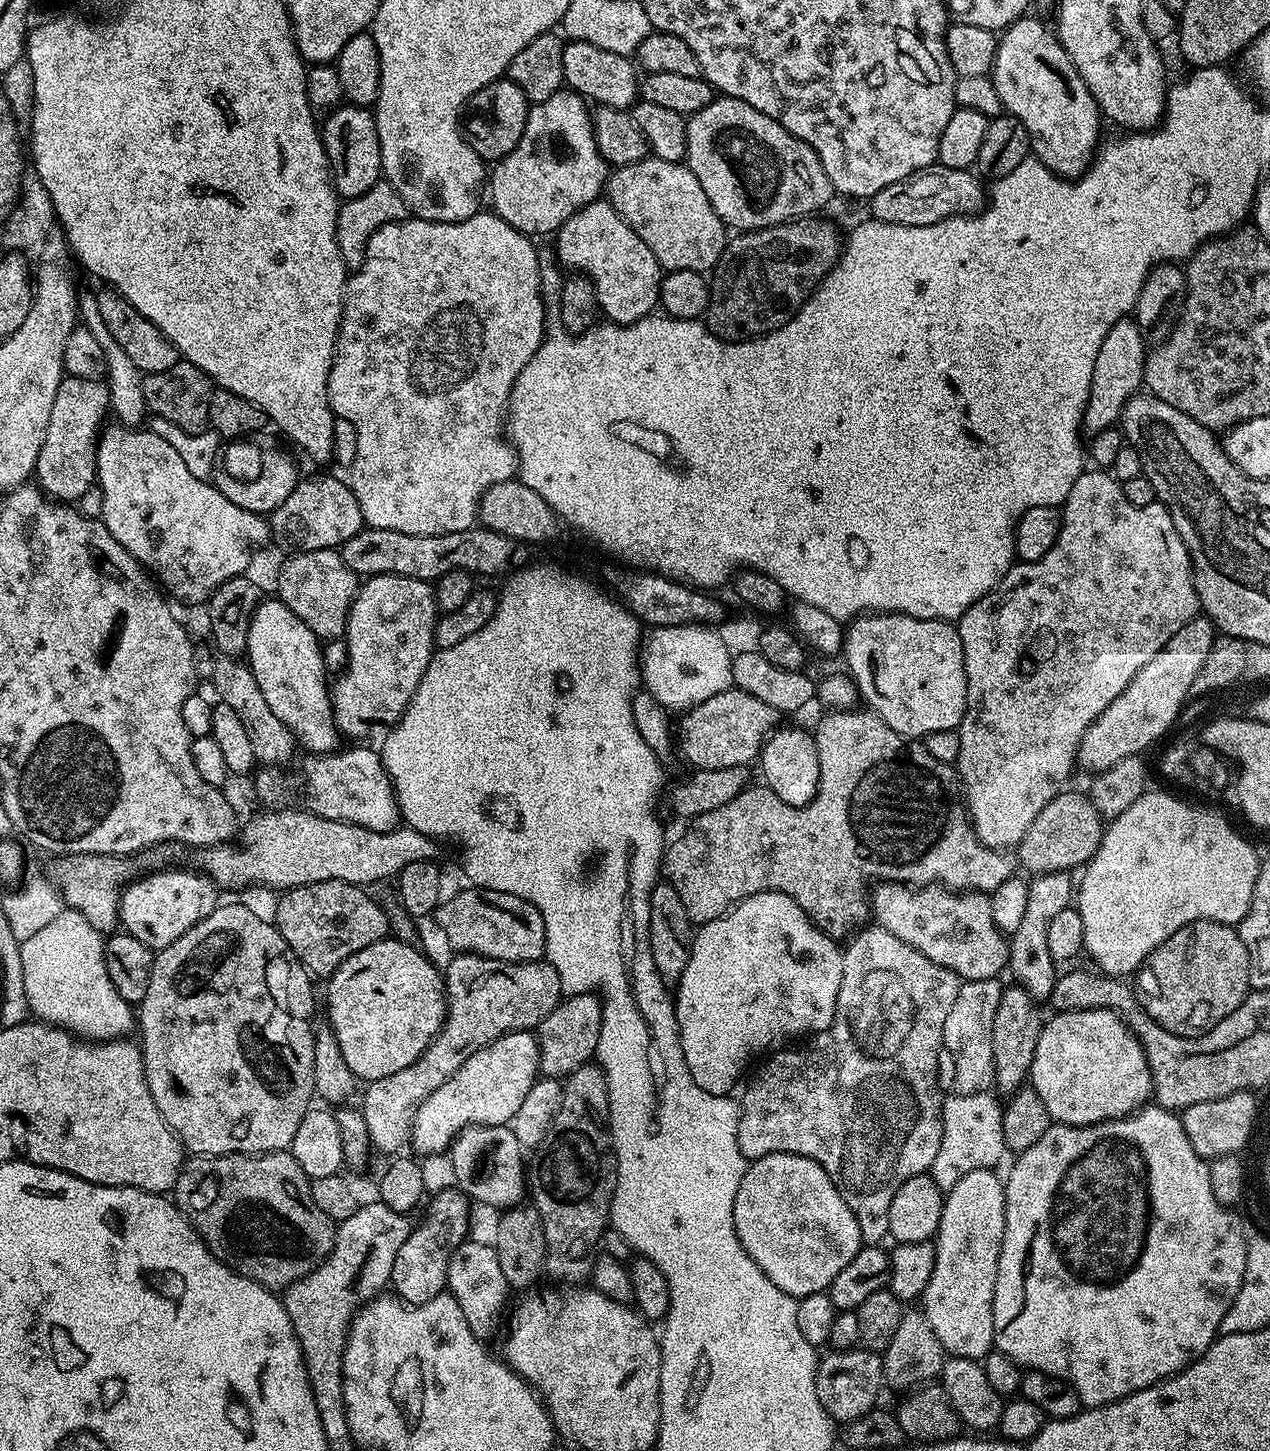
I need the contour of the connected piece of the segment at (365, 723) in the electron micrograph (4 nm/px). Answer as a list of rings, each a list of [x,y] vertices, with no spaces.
[[[394,574],[369,576],[356,589],[348,612],[347,667],[331,681],[332,714],[345,737],[364,736],[372,724],[395,725],[406,710],[436,647],[438,609],[433,585]]]

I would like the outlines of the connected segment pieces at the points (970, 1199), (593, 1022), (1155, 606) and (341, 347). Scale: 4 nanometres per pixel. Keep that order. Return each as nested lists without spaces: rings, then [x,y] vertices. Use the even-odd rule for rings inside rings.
[[[991,1168],[974,1170],[949,1189],[944,1198],[942,1218],[934,1237],[936,1245],[934,1274],[930,1274],[930,1282],[922,1297],[922,1311],[926,1322],[930,1322],[930,1330],[934,1330],[938,1342],[942,1342],[948,1356],[983,1361],[994,1348],[992,1303],[994,1286],[998,1278],[998,1258],[1002,1250],[1002,1238],[1006,1226],[1004,1180],[996,1177],[995,1174],[996,1172]]]
[[[594,992],[561,999],[559,1006],[539,1024],[535,1033],[540,1044],[540,1072],[548,1078],[567,1078],[574,1070],[589,1063],[596,1055],[604,1021],[604,1005]]]
[[[1085,470],[1080,477],[1070,486],[1070,494],[1062,505],[1062,519],[1060,521],[1060,533],[1054,542],[1054,546],[1042,558],[1027,562],[1013,563],[1012,568],[1000,580],[1000,585],[992,588],[978,602],[974,602],[964,611],[958,621],[958,631],[962,638],[962,650],[964,651],[964,665],[966,666],[966,678],[968,679],[968,701],[964,717],[959,726],[960,745],[958,746],[958,758],[954,765],[962,785],[962,795],[966,801],[968,814],[972,822],[972,828],[977,838],[986,846],[1001,850],[1012,850],[1017,847],[1026,834],[1030,822],[1038,818],[1038,810],[1050,802],[1050,798],[1065,791],[1068,775],[1072,767],[1077,767],[1076,755],[1080,749],[1082,738],[1086,730],[1130,686],[1134,674],[1158,654],[1186,626],[1191,620],[1195,620],[1201,611],[1200,599],[1196,593],[1196,587],[1192,581],[1192,559],[1178,534],[1178,530],[1172,521],[1172,515],[1165,505],[1157,502],[1150,506],[1130,506],[1126,498],[1121,481],[1104,470]]]
[[[481,210],[475,212],[469,220],[462,222],[434,222],[433,220],[421,220],[419,218],[409,218],[402,220],[398,224],[387,224],[382,226],[368,243],[368,256],[364,259],[361,268],[355,269],[348,277],[348,287],[344,290],[344,313],[340,319],[340,333],[336,339],[336,357],[332,360],[332,369],[330,370],[330,378],[328,379],[328,401],[332,407],[333,416],[341,420],[349,420],[354,422],[354,430],[358,434],[358,458],[354,458],[350,469],[350,487],[354,498],[358,498],[358,506],[362,510],[362,518],[365,525],[370,528],[381,528],[382,530],[398,530],[402,534],[422,534],[423,536],[433,536],[434,534],[454,534],[461,532],[467,528],[473,527],[477,523],[478,513],[480,511],[480,499],[482,494],[486,494],[486,490],[490,490],[490,486],[498,486],[498,482],[506,482],[513,479],[518,472],[518,461],[516,459],[516,449],[506,439],[506,409],[508,399],[512,393],[514,382],[518,378],[518,374],[522,374],[522,370],[526,366],[526,362],[530,362],[530,358],[534,358],[534,354],[539,350],[541,342],[544,340],[546,331],[546,319],[544,320],[544,304],[545,297],[542,295],[540,286],[540,269],[542,267],[542,259],[536,253],[536,248],[531,239],[524,233],[514,230],[514,226],[510,226],[496,215],[492,210]]]

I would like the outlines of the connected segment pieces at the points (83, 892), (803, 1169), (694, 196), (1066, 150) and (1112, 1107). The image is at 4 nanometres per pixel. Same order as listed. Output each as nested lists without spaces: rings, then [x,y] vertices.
[[[155,844],[152,848],[136,853],[135,856],[78,854],[59,861],[61,864],[56,868],[54,880],[59,887],[63,903],[81,912],[90,922],[90,926],[94,926],[101,934],[108,934],[117,927],[120,918],[120,893],[132,883],[137,875],[136,868],[159,870],[165,866],[175,865],[179,852],[182,852],[181,845]]]
[[[789,1152],[766,1154],[749,1163],[738,1194],[734,1194],[734,1226],[746,1254],[754,1258],[758,1270],[762,1270],[778,1290],[797,1298],[825,1291],[862,1247],[858,1218],[854,1218],[850,1206],[846,1206],[830,1174],[826,1174],[818,1162]]]
[[[645,158],[633,164],[619,165],[609,175],[606,185],[606,199],[609,204],[618,210],[618,214],[650,246],[650,254],[658,258],[661,269],[668,272],[678,270],[694,270],[707,273],[707,268],[712,268],[726,252],[726,239],[724,232],[726,226],[718,218],[714,206],[710,206],[710,198],[706,198],[706,190],[702,190],[702,182],[694,178],[694,174],[688,168],[687,163],[675,164],[655,158]]]
[[[1032,14],[1021,16],[1009,28],[999,33],[990,75],[994,82],[994,90],[998,90],[1003,111],[1016,116],[1018,122],[1026,126],[1035,159],[1043,162],[1058,176],[1075,178],[1083,174],[1092,163],[1102,140],[1102,135],[1100,136],[1102,113],[1086,82],[1082,82],[1070,54],[1066,54],[1066,50],[1056,39],[1055,31],[1049,25],[1047,28],[1042,21],[1035,20]]]
[[[1091,1008],[1090,1010],[1078,1010],[1077,1012],[1056,1012],[1053,1020],[1043,1021],[1038,1046],[1034,1050],[1034,1062],[1030,1069],[1030,1084],[1035,1088],[1038,1098],[1046,1106],[1049,1117],[1057,1124],[1073,1124],[1074,1126],[1086,1126],[1087,1124],[1100,1124],[1103,1120],[1117,1120],[1123,1116],[1131,1116],[1138,1108],[1145,1107],[1153,1095],[1152,1075],[1146,1062],[1146,1054],[1140,1045],[1140,1039],[1129,1030],[1124,1019],[1118,1012],[1111,1012],[1109,1008]]]

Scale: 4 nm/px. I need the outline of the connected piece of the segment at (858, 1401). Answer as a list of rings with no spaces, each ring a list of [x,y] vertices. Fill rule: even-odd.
[[[863,1346],[829,1353],[829,1356],[821,1355],[816,1366],[816,1389],[822,1406],[837,1422],[862,1418],[862,1414],[877,1407],[880,1387],[885,1387],[883,1359]]]

